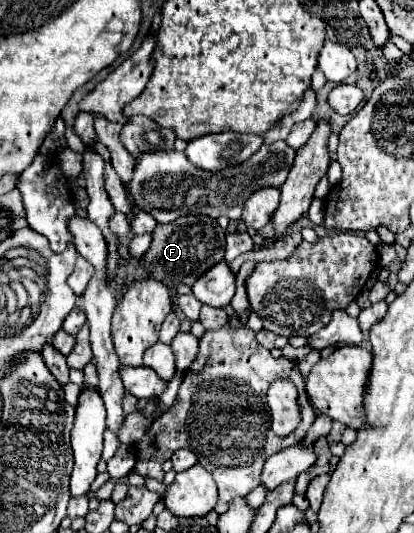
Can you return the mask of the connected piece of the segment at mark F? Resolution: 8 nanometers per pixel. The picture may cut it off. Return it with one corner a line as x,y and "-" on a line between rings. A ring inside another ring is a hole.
185,215
167,225
157,225
153,241
143,255
143,269
149,279
161,281
175,291
179,285
193,285
213,265
221,263
225,255
225,231
215,219
205,215

